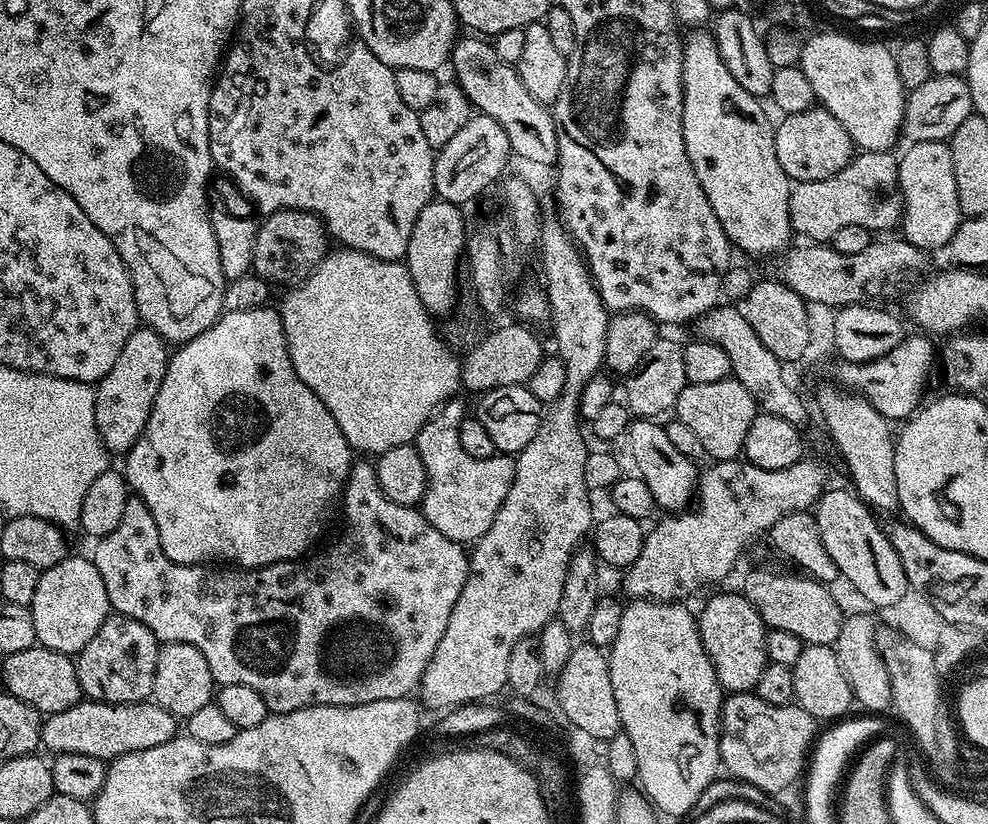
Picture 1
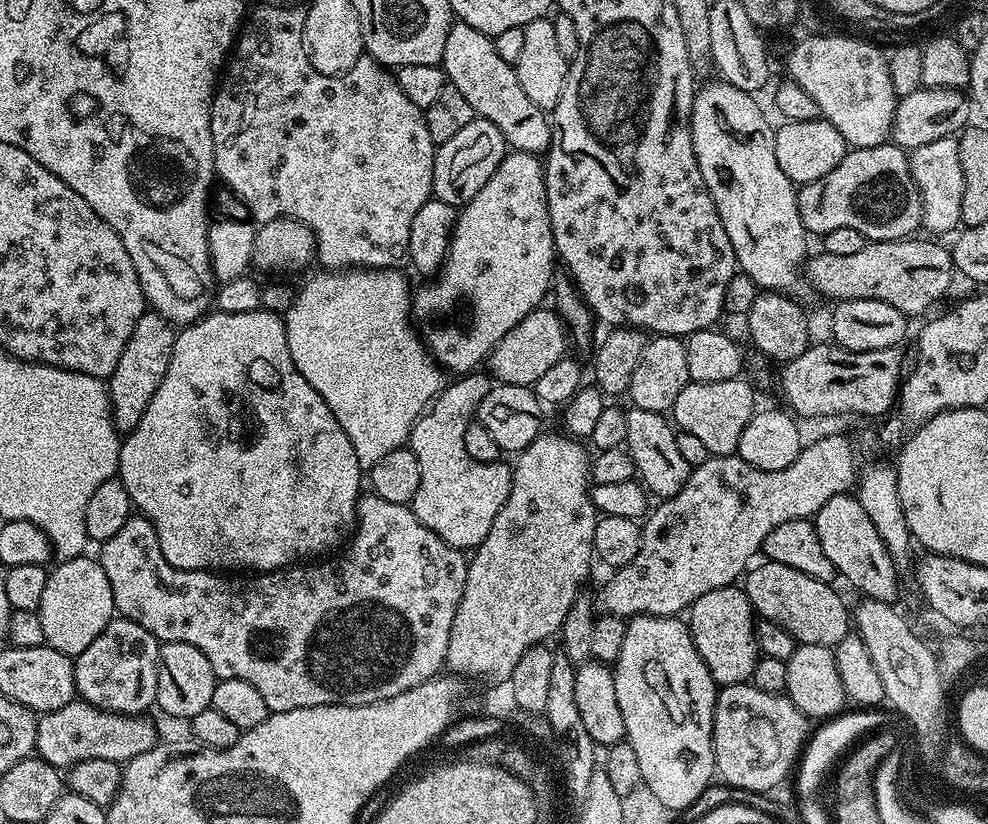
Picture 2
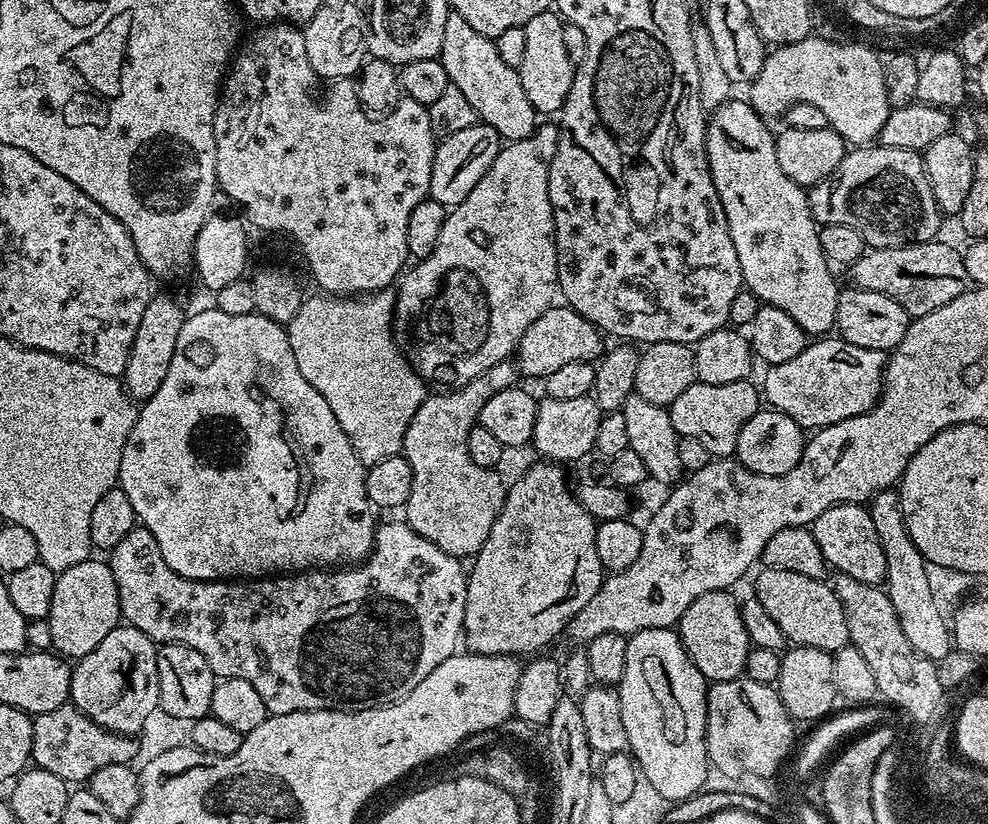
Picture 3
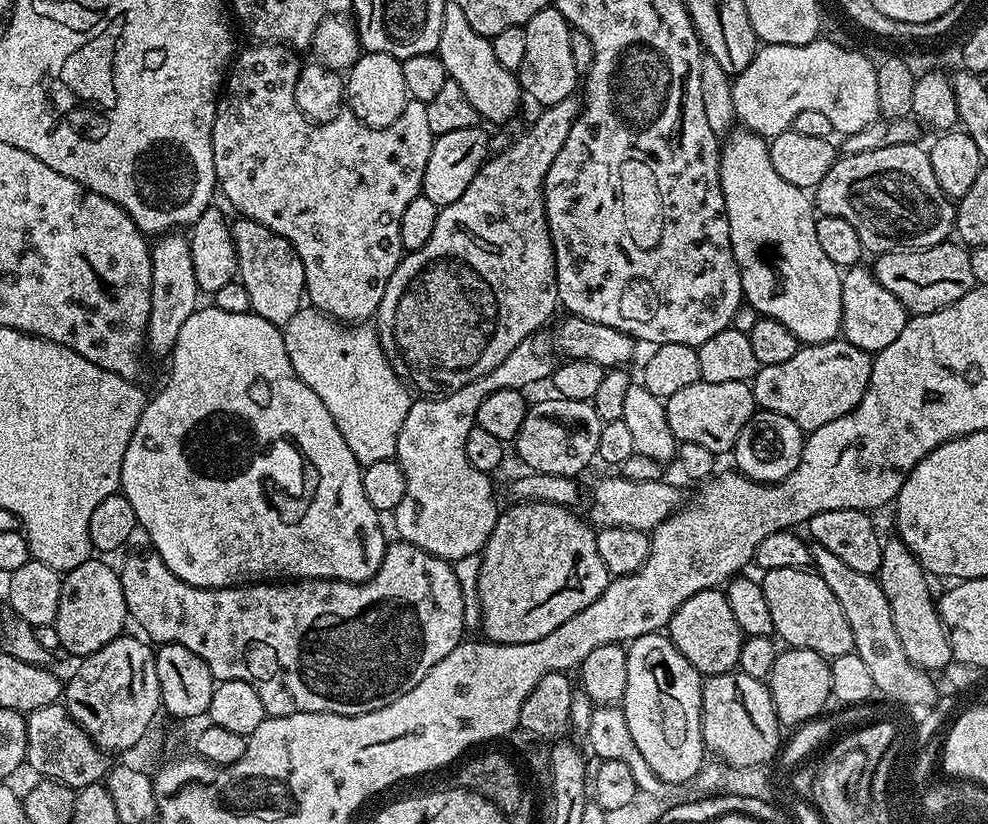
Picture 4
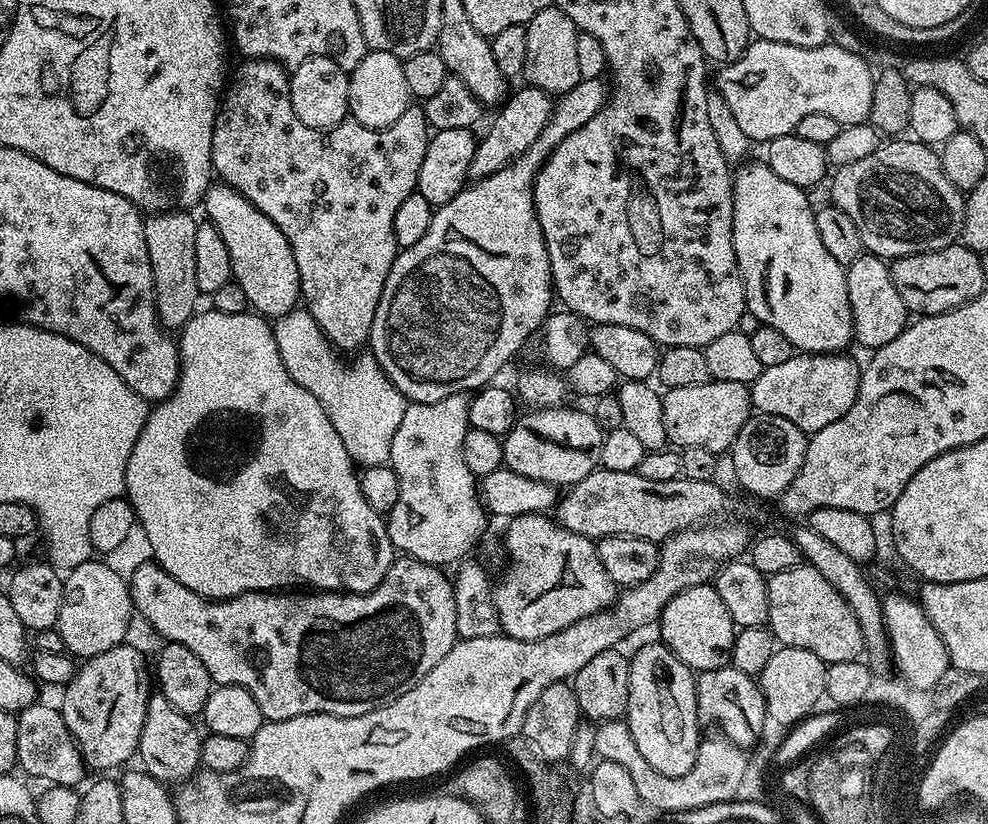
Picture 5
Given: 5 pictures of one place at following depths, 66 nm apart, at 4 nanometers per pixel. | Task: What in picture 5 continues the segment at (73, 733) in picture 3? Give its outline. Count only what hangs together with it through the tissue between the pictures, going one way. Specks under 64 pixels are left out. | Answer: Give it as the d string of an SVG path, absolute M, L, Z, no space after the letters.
M43 702L26 706L26 710L22 710L16 716L16 725L18 726L16 763L19 771L25 772L23 773L25 777L33 776L36 780L45 780L43 782L45 785L61 788L76 788L85 783L84 756L80 753L75 738L70 734L59 707L52 705L51 708Z

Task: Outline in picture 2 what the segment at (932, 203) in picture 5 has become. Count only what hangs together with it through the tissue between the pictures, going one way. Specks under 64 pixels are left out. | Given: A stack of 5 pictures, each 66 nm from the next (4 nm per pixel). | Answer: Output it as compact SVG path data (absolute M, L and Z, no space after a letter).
M885 142L869 148L852 148L845 151L842 162L830 170L820 180L809 184L799 185L796 197L798 198L798 214L802 218L805 232L813 237L822 238L830 234L830 230L842 230L842 226L850 226L850 230L858 230L865 241L873 240L906 240L913 234L921 231L924 215L920 192L912 177L908 165L909 153L897 144Z

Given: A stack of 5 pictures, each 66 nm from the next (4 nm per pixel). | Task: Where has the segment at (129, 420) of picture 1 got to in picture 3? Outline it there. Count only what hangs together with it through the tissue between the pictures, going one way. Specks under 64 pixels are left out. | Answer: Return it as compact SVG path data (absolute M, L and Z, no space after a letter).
M154 294L150 298L150 306L142 313L142 322L138 322L138 334L134 334L134 342L130 346L130 358L126 358L126 366L122 383L124 391L133 401L149 400L162 386L162 378L166 378L166 370L170 370L170 358L174 358L174 345L178 343L178 330L182 330L186 312L172 296Z

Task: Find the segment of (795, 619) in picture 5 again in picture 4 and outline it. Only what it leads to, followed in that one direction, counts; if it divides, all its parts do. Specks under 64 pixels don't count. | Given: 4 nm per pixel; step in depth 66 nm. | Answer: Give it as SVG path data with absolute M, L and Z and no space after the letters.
M770 570L762 576L766 606L774 617L774 633L787 647L814 650L826 658L846 654L854 649L854 634L850 634L850 622L838 606L830 586L814 570Z

